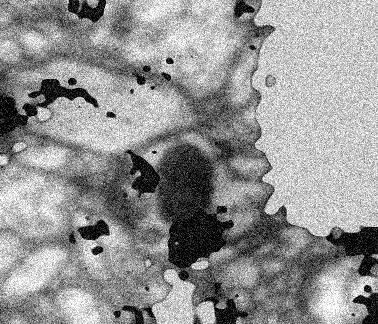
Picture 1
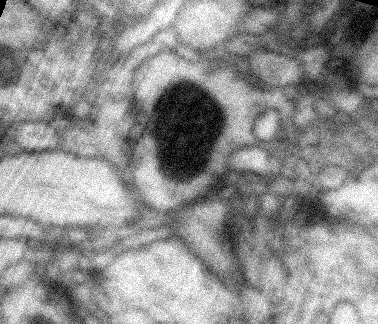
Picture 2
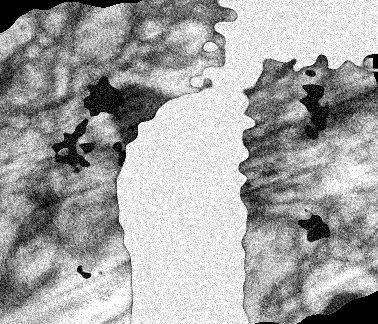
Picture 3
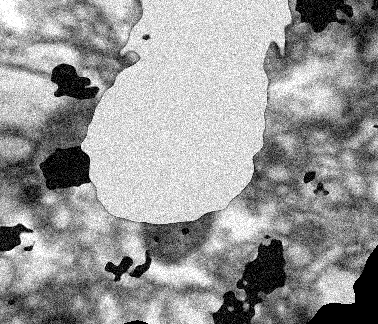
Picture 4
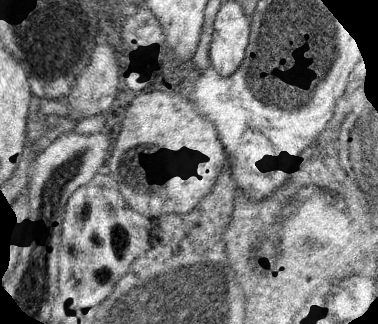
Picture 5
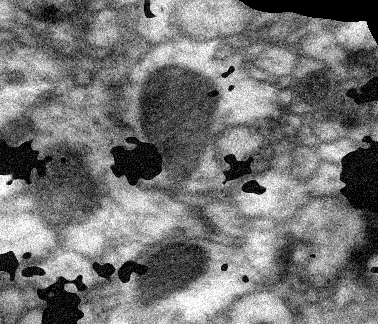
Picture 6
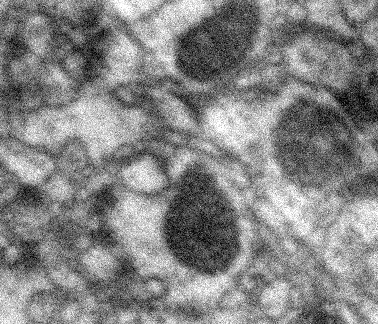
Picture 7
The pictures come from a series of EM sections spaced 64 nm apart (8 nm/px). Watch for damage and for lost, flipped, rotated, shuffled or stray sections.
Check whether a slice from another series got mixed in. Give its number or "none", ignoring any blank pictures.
5

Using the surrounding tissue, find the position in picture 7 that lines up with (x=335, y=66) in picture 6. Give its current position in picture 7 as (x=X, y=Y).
(x=47, y=254)

